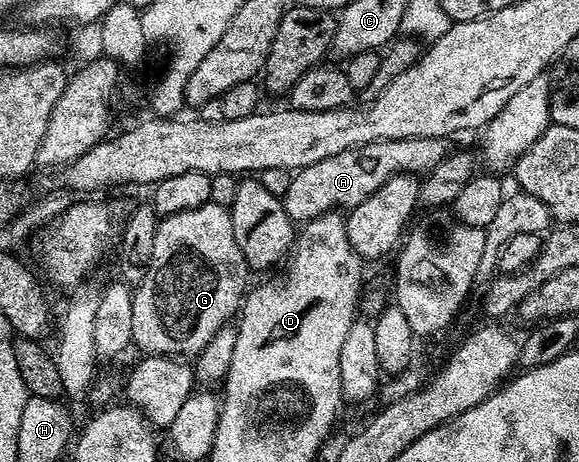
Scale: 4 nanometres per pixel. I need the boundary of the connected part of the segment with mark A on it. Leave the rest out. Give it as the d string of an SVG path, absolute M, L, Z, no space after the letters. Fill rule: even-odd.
M441 138L379 139L364 143L361 147L349 147L344 153L336 153L332 157L324 157L324 161L316 161L316 165L297 168L284 197L288 217L295 224L305 225L311 219L319 219L321 215L342 209L338 207L349 209L360 205L393 175L432 170L448 154L447 148L442 148L442 143Z

